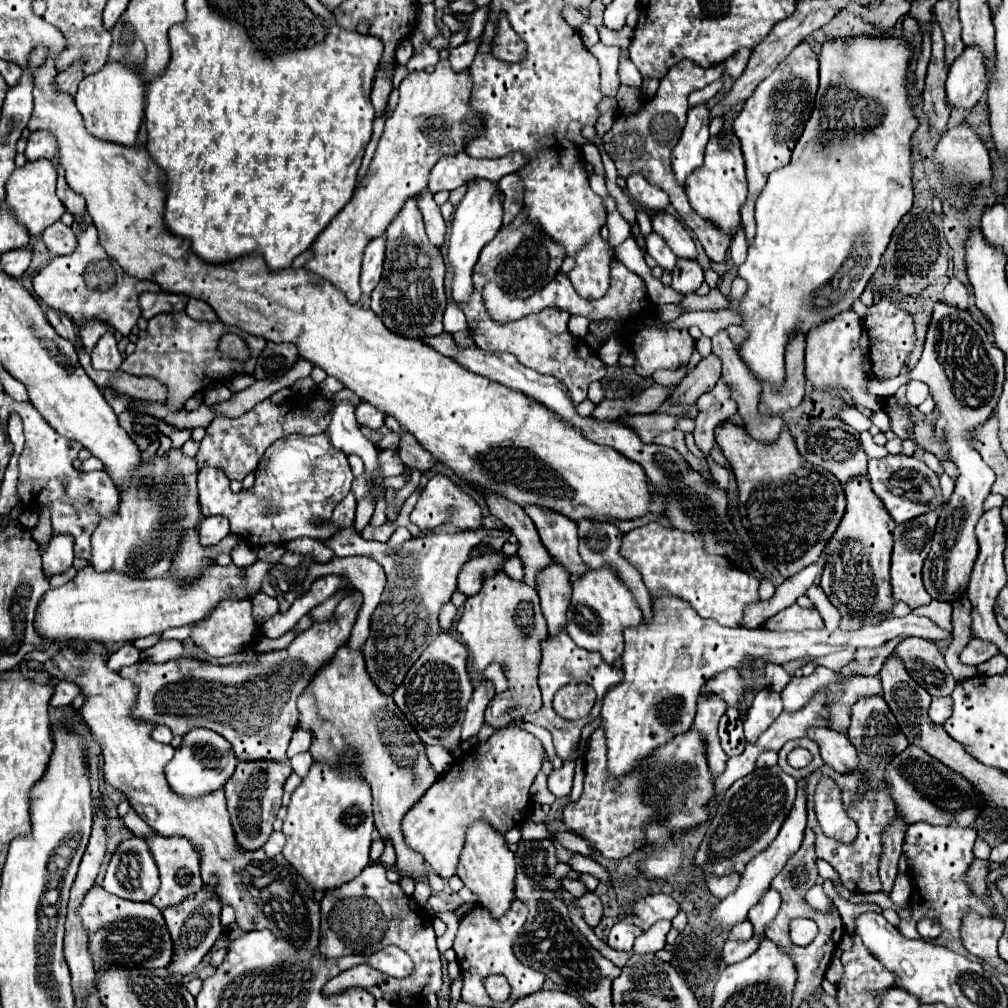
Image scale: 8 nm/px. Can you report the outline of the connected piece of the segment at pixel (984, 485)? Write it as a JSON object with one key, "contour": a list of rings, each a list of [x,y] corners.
{"contour":[[[938,303],[934,307],[922,357],[910,371],[910,377],[924,381],[930,387],[936,409],[944,421],[946,441],[950,445],[950,461],[956,463],[960,471],[950,501],[940,509],[932,549],[924,561],[924,587],[936,601],[954,603],[966,591],[974,561],[978,557],[978,539],[974,527],[984,513],[982,503],[988,497],[996,475],[982,461],[978,451],[974,451],[972,431],[984,425],[998,405],[1004,385],[1004,361],[1004,353],[990,343],[986,331],[972,319],[968,311],[950,307],[946,303]]]}

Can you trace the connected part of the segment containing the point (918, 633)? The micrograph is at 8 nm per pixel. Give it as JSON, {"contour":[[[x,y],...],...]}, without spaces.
{"contour":[[[662,593],[656,599],[652,599],[652,621],[642,619],[638,627],[624,629],[624,639],[626,639],[626,647],[624,647],[624,655],[622,655],[624,679],[606,693],[604,705],[602,705],[602,725],[606,731],[606,745],[608,745],[608,769],[610,769],[612,777],[622,777],[632,769],[632,765],[640,757],[648,757],[648,753],[652,753],[656,747],[660,747],[660,743],[666,743],[672,737],[686,733],[694,721],[696,699],[698,699],[700,689],[704,687],[706,679],[710,679],[712,675],[716,675],[720,671],[726,671],[730,667],[740,669],[740,665],[744,665],[746,659],[764,659],[768,663],[782,665],[786,661],[802,659],[802,657],[824,657],[824,655],[842,651],[846,647],[854,647],[854,649],[878,647],[898,635],[922,637],[922,639],[932,639],[932,641],[950,637],[948,631],[934,625],[928,617],[918,617],[914,613],[910,613],[906,617],[898,617],[898,619],[886,619],[876,627],[866,625],[860,631],[822,629],[822,631],[800,631],[800,633],[774,633],[774,631],[744,629],[744,627],[730,629],[730,627],[718,625],[712,619],[702,619],[680,597]]]}

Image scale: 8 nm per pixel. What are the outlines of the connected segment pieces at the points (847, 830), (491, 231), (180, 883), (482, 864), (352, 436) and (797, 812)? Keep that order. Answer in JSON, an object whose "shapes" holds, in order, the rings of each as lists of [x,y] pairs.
{"shapes":[[[[822,779],[816,789],[816,817],[822,831],[836,841],[852,841],[858,833],[856,823],[844,815],[840,789],[832,779]]],[[[476,179],[466,185],[466,195],[454,211],[448,259],[452,265],[452,297],[458,305],[462,305],[472,293],[472,269],[478,261],[478,253],[486,243],[490,243],[502,227],[502,201],[500,187],[488,179]]],[[[152,833],[152,835],[144,835],[142,837],[160,869],[160,891],[158,895],[152,899],[152,905],[156,905],[160,911],[164,911],[166,907],[178,905],[180,901],[184,901],[188,895],[196,893],[202,889],[202,879],[200,879],[200,861],[202,861],[202,853],[194,847],[194,843],[186,837],[164,837],[160,833]]],[[[474,821],[466,829],[466,841],[460,853],[460,863],[456,867],[456,875],[464,881],[464,885],[480,897],[480,905],[494,913],[494,917],[504,915],[508,911],[514,897],[514,875],[516,861],[514,853],[508,849],[508,843],[502,833],[498,833],[488,821]]],[[[342,401],[334,407],[332,411],[332,421],[326,429],[330,435],[330,443],[340,449],[342,453],[350,455],[356,453],[364,461],[365,472],[370,481],[374,481],[380,475],[380,463],[378,463],[378,449],[374,443],[370,443],[362,431],[356,427],[356,417],[354,417],[356,405],[350,401]]],[[[800,779],[798,781],[798,795],[796,795],[796,801],[794,801],[794,807],[792,811],[788,813],[784,825],[780,827],[776,839],[768,845],[768,849],[764,849],[758,857],[754,857],[748,865],[746,865],[746,873],[744,877],[740,879],[740,885],[736,889],[736,893],[732,893],[730,897],[722,899],[720,905],[716,905],[716,909],[712,911],[712,917],[710,917],[710,925],[712,927],[732,927],[740,921],[746,919],[748,911],[752,905],[756,905],[756,901],[762,897],[764,891],[768,891],[772,879],[784,869],[788,857],[792,857],[792,853],[796,853],[796,849],[800,849],[800,843],[802,843],[802,837],[804,837],[804,829],[806,829],[806,791],[804,791],[804,781],[806,779]]]]}

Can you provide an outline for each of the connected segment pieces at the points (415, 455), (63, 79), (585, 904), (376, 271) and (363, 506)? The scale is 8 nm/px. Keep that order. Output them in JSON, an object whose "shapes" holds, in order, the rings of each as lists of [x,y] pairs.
{"shapes":[[[[408,431],[402,433],[400,447],[398,447],[398,455],[400,455],[402,463],[408,469],[416,469],[420,473],[426,473],[434,465],[438,465],[438,459],[434,459],[428,451],[424,451],[422,445],[416,441],[416,437],[412,433],[408,433]]],[[[80,61],[80,63],[74,63],[70,69],[66,69],[64,73],[58,73],[56,91],[66,93],[66,95],[74,95],[78,89],[78,83],[82,79],[84,79],[84,73],[82,73],[82,61]]],[[[586,893],[574,901],[584,911],[584,921],[594,929],[602,921],[602,901],[594,893]]],[[[376,237],[368,243],[366,253],[364,253],[364,261],[362,261],[362,277],[360,277],[360,287],[362,287],[362,295],[370,297],[370,293],[374,291],[374,287],[378,285],[380,277],[382,277],[382,263],[384,263],[384,237]]],[[[371,489],[369,495],[364,497],[364,501],[358,503],[358,511],[356,511],[356,521],[354,521],[354,529],[360,533],[372,519],[372,513],[374,513],[374,507],[376,507],[376,501],[374,501],[374,495],[376,492]]]]}

